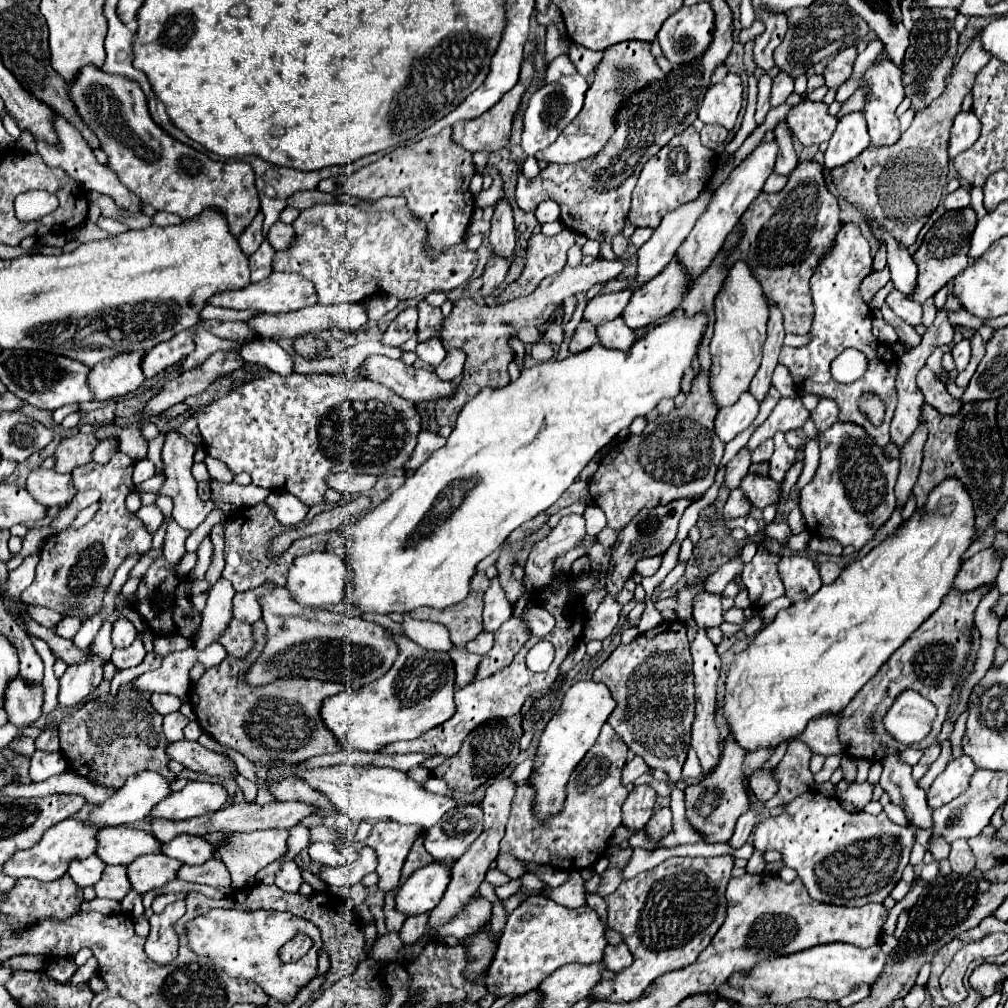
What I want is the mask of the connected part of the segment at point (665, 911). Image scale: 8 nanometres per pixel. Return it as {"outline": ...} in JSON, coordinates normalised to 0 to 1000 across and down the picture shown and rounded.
{"outline":[[[726,849],[661,851],[651,861],[619,873],[609,887],[599,889],[603,895],[603,919],[617,929],[623,942],[627,942],[629,954],[607,972],[595,972],[585,990],[601,994],[631,992],[653,968],[690,954],[718,915],[718,885],[726,859]]]}

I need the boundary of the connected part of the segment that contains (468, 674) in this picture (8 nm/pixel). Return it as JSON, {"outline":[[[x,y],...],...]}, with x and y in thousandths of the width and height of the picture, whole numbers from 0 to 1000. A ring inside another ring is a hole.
{"outline":[[[448,641],[448,645],[444,645],[448,657],[450,657],[450,665],[452,665],[452,679],[454,681],[462,681],[470,675],[472,671],[472,663],[478,655],[478,651],[474,649],[466,649],[460,641]]]}

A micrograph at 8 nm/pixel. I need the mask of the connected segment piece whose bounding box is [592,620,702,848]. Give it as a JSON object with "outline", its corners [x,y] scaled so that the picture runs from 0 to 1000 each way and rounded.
{"outline":[[[659,615],[625,639],[615,639],[605,653],[589,665],[587,671],[587,675],[599,677],[611,694],[611,702],[605,708],[603,718],[617,730],[621,740],[631,750],[639,752],[645,762],[657,762],[663,768],[669,819],[651,841],[696,835],[696,829],[681,815],[679,786],[671,782],[681,746],[685,742],[685,722],[688,714],[688,671],[685,669],[685,643],[683,639],[677,639],[677,635],[683,635],[677,615]]]}

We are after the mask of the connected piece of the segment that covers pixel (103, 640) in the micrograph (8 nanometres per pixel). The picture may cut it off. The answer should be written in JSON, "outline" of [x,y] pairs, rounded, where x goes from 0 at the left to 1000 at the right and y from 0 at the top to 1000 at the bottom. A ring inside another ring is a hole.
{"outline":[[[114,605],[109,611],[105,611],[105,615],[101,617],[101,621],[99,621],[99,625],[97,625],[97,629],[95,629],[95,633],[91,637],[91,639],[97,637],[95,645],[91,645],[91,639],[89,639],[87,641],[87,655],[79,657],[79,659],[67,661],[67,665],[60,673],[60,687],[58,687],[60,700],[67,700],[67,702],[77,700],[101,677],[103,659],[109,655],[109,649],[113,645],[113,641],[109,637],[111,619],[120,612],[128,615],[138,615],[138,627],[143,625],[143,615],[134,605],[126,610],[122,610]]]}

